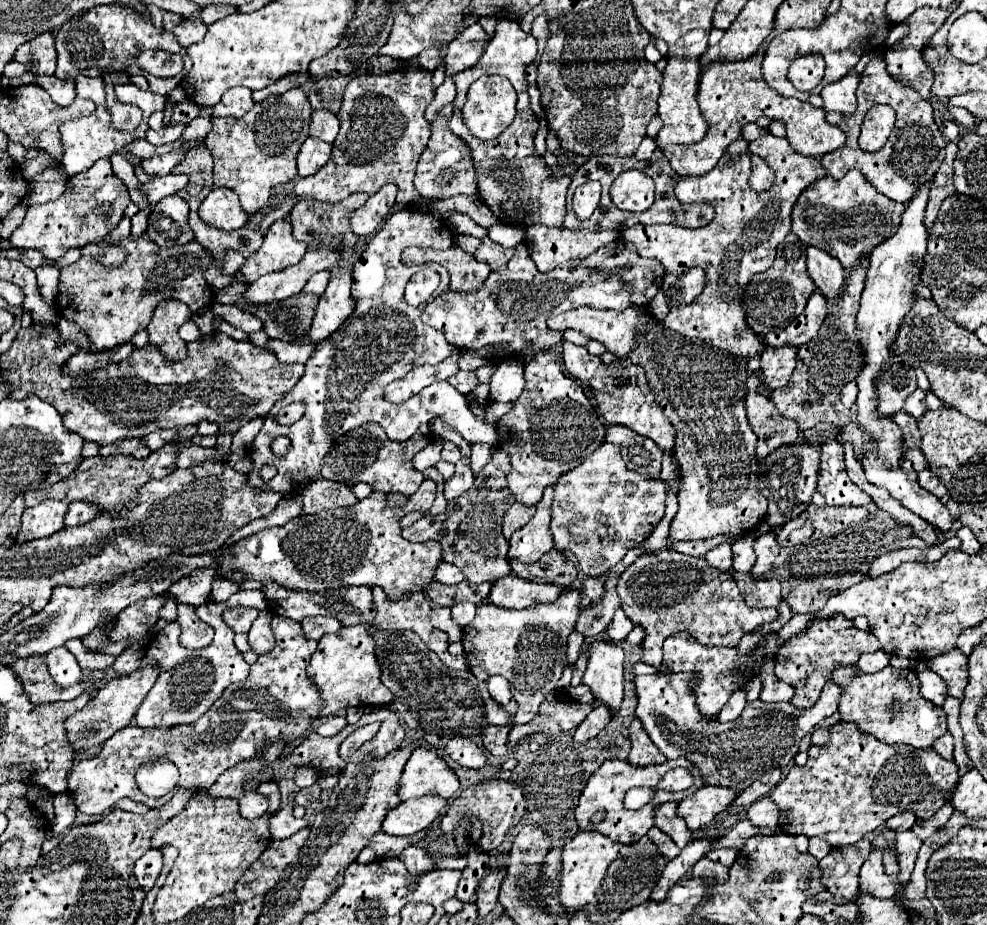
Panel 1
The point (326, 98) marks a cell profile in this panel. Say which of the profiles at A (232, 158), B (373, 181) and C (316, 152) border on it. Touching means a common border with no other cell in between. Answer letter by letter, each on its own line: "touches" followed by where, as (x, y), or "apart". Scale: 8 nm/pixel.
A: touches (308, 99)
B: touches (343, 94)
C: apart

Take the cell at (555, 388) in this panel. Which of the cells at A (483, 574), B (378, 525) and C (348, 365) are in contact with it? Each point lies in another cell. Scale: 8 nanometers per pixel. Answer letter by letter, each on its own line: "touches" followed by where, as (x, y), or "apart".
A: touches (508, 471)
B: apart
C: touches (497, 434)

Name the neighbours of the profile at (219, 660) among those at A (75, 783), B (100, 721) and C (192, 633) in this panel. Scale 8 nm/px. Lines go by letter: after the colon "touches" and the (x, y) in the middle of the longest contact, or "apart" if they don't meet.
A: touches (202, 715)
B: touches (149, 690)
C: touches (200, 620)

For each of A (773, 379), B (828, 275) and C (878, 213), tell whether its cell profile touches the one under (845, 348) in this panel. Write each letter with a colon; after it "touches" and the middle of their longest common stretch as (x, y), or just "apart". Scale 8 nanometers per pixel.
A: touches (791, 374)
B: touches (841, 289)
C: touches (860, 263)

